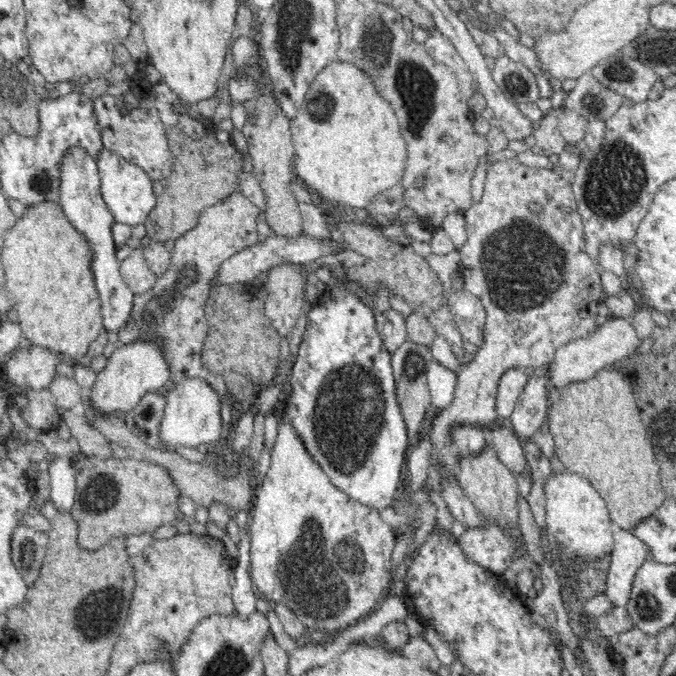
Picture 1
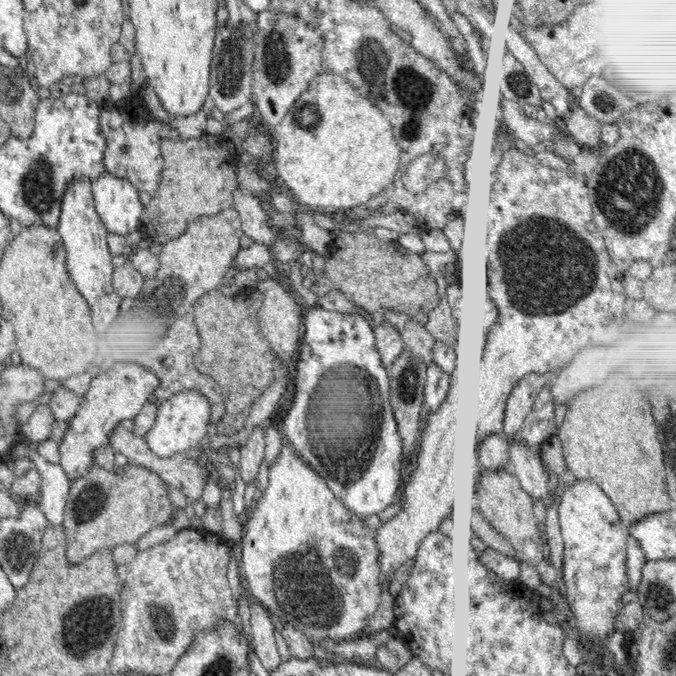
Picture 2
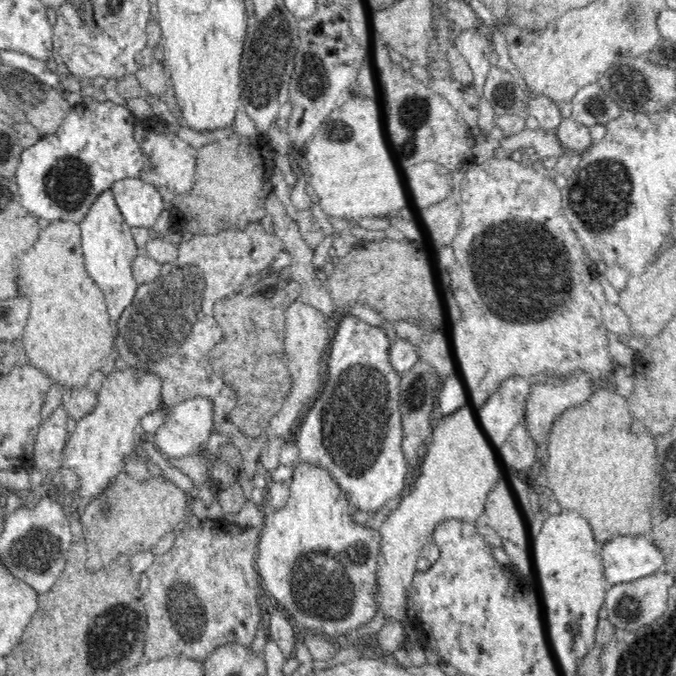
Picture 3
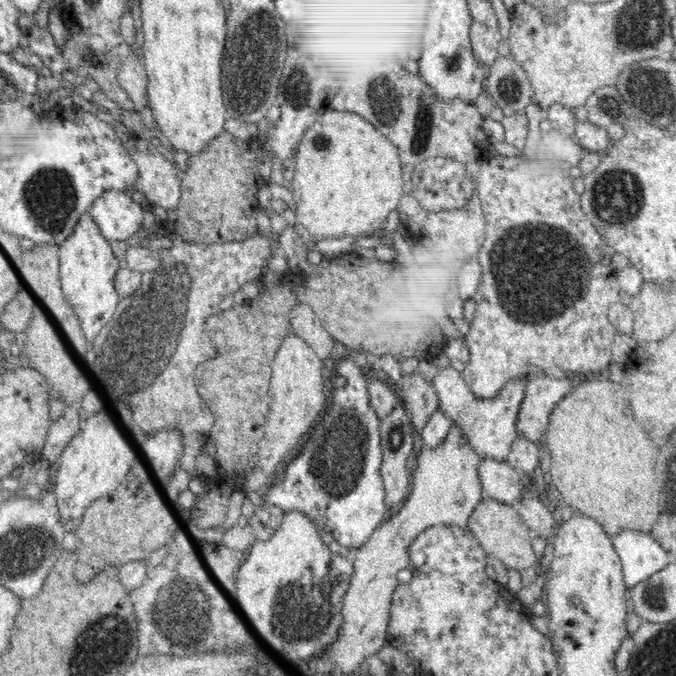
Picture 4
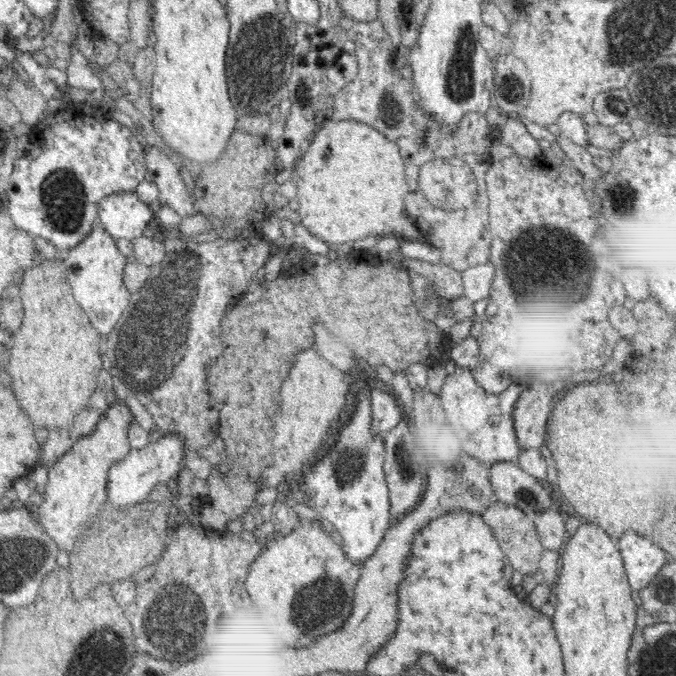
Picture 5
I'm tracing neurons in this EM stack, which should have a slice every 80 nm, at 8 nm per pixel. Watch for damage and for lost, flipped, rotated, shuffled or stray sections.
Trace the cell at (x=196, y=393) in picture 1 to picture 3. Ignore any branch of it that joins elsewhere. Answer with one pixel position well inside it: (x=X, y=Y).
(x=188, y=426)

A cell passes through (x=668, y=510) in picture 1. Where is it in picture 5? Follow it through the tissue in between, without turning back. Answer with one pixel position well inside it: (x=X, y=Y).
(x=643, y=560)

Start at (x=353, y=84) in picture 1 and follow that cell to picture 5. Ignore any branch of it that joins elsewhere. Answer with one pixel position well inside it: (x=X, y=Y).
(x=352, y=184)

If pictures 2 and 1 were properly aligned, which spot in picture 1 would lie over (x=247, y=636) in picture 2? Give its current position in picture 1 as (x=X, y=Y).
(x=254, y=639)

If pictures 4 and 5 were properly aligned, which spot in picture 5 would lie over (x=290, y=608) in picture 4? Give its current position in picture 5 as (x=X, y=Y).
(x=304, y=597)

